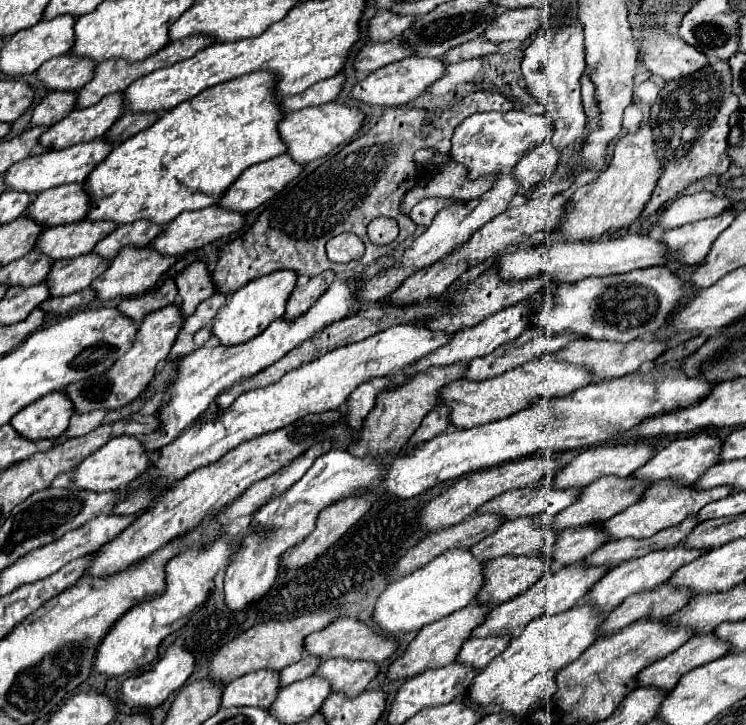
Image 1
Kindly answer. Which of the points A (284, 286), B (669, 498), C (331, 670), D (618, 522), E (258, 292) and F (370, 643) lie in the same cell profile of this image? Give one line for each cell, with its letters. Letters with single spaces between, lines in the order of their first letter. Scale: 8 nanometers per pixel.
A E
B D
C
F

